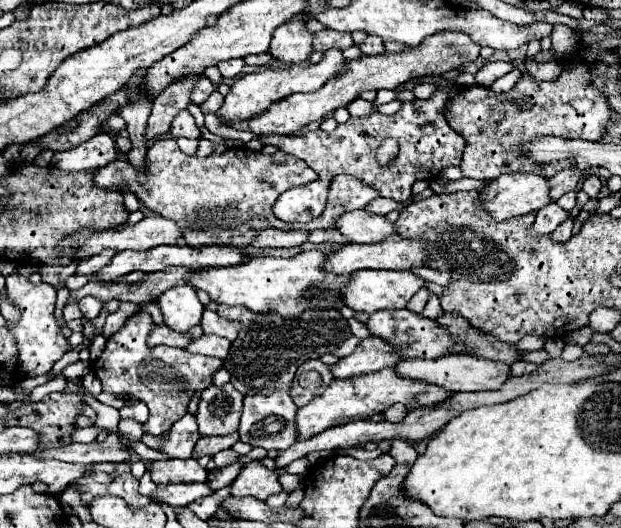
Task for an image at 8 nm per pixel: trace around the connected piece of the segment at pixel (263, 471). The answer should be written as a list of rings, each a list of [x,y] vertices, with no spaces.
[[[249,462],[241,468],[241,474],[231,482],[233,496],[253,496],[267,500],[271,494],[279,494],[279,474],[267,470],[261,462]]]

